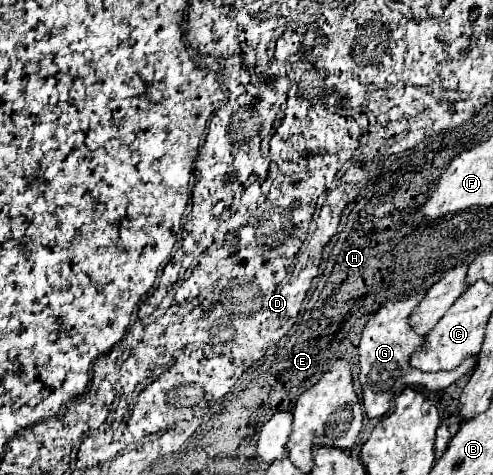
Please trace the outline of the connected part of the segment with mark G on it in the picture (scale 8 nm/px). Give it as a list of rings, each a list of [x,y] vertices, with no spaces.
[[[423,292],[415,294],[415,296],[407,296],[401,298],[397,302],[385,302],[381,304],[381,308],[377,310],[377,314],[373,314],[363,330],[361,336],[361,344],[359,344],[359,384],[361,384],[361,396],[363,396],[363,406],[369,418],[381,418],[389,412],[391,402],[395,400],[397,392],[401,392],[403,388],[423,388],[423,390],[443,390],[447,386],[451,386],[453,382],[457,382],[459,378],[463,378],[465,374],[469,374],[469,370],[475,366],[475,356],[467,358],[459,368],[451,370],[451,372],[439,372],[439,374],[425,374],[421,370],[411,368],[409,364],[409,356],[411,352],[423,342],[423,336],[415,334],[407,320],[409,314],[413,310],[415,304],[419,304],[419,300],[423,300]]]

